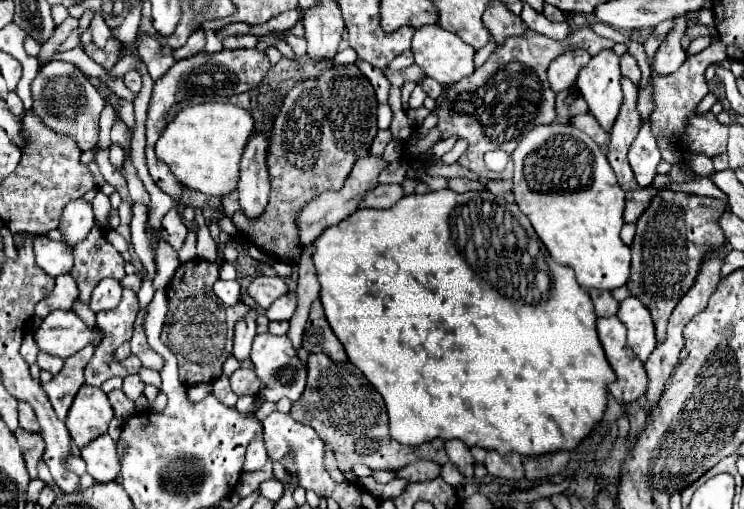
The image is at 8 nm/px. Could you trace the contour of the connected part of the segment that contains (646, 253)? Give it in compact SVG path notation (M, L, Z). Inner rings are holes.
M660 190L652 198L648 210L636 222L636 236L632 250L632 272L626 282L630 294L638 298L650 312L656 328L656 340L666 340L668 318L678 300L694 286L696 276L710 252L724 248L726 238L718 226L718 216L724 210L724 202L710 200L706 196Z

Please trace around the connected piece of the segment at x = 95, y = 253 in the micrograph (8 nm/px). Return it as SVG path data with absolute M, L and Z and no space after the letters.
M96 222L92 232L86 236L84 242L80 242L80 246L76 246L74 250L74 268L70 270L70 276L76 280L78 284L78 290L80 290L80 296L76 298L74 306L72 306L72 312L76 312L80 318L96 318L96 314L90 310L90 296L92 296L92 290L96 288L96 284L104 278L116 278L116 280L122 280L126 276L124 272L124 258L120 256L120 252L116 252L116 248L106 240L106 230Z

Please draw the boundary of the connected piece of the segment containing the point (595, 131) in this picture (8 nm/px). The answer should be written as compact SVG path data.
M586 112L586 114L578 114L578 116L572 116L572 118L570 118L570 124L576 126L578 130L586 132L586 134L588 134L594 142L598 142L600 146L602 146L602 144L608 144L608 140L610 140L610 136L600 130L600 124L596 122L596 118L592 118L592 114L588 114L588 112Z

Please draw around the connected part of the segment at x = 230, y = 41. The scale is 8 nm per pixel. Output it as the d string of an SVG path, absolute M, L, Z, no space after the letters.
M228 36L222 44L228 50L236 50L236 48L254 48L258 44L258 40L256 40L256 36Z

